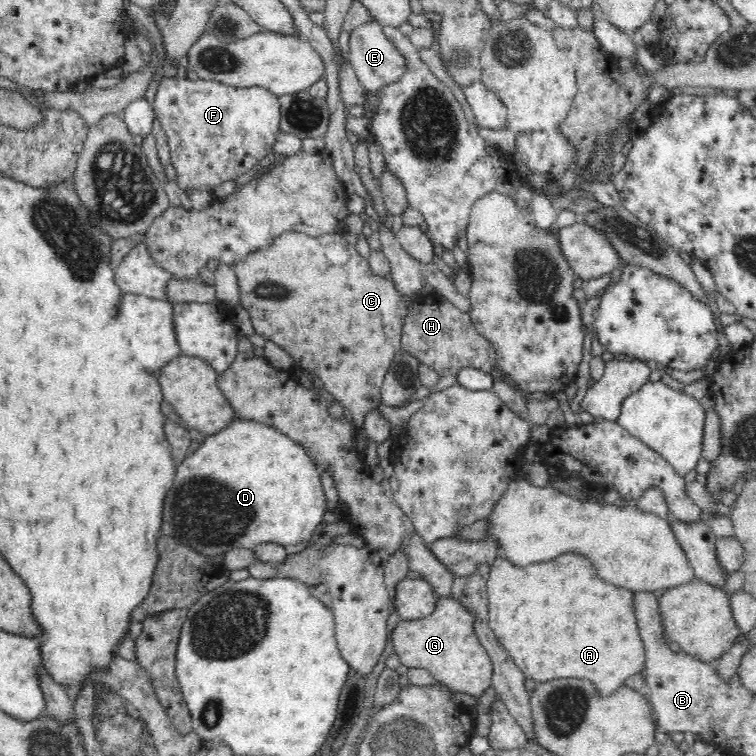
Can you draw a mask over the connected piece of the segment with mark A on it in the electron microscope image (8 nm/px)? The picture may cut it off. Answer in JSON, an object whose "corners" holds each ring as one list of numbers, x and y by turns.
{"corners":[[566,553,546,562,530,563,526,567,514,567,505,558,496,558,491,565,489,566,490,576,488,576,485,585,487,587,487,625,492,629,499,643,508,651,508,654,514,659,514,662,527,679,535,680,536,683,544,683,558,678,582,678,590,681,595,688,598,688,597,691,604,696,624,686,625,680,629,676,644,670,644,645,639,633,639,626,636,626,637,620,636,616,634,616,634,608,630,606,634,592,606,583,596,577,595,571,588,564,586,557,579,556,576,553]]}

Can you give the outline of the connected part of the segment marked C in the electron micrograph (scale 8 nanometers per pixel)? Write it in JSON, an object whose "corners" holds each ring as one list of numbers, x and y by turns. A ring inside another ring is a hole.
{"corners":[[283,232,270,246,244,255,232,268,239,286,239,302,249,312,255,332,291,355,294,372,307,382,326,388,349,411,346,418,360,428,366,414,381,404,379,390,392,359,402,349,403,324,412,300,403,300,391,279,374,273,368,259,338,232,318,237],[326,254,338,256,342,262,336,266]]}

